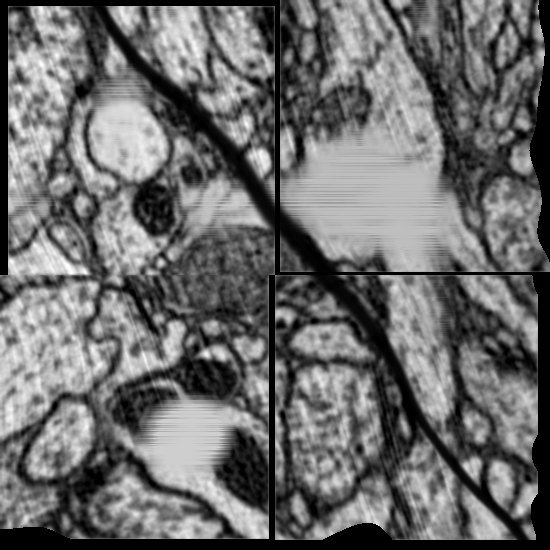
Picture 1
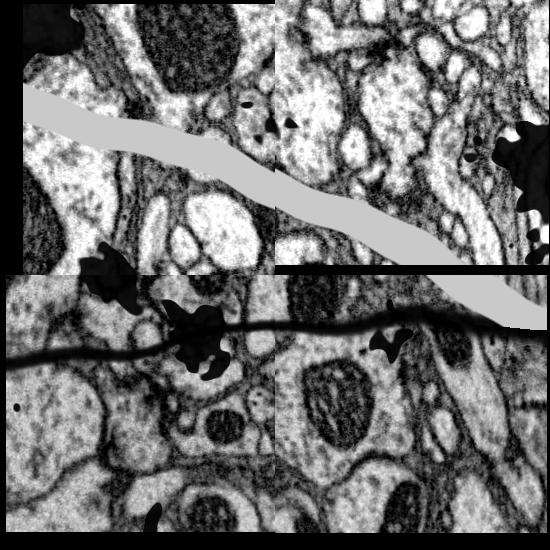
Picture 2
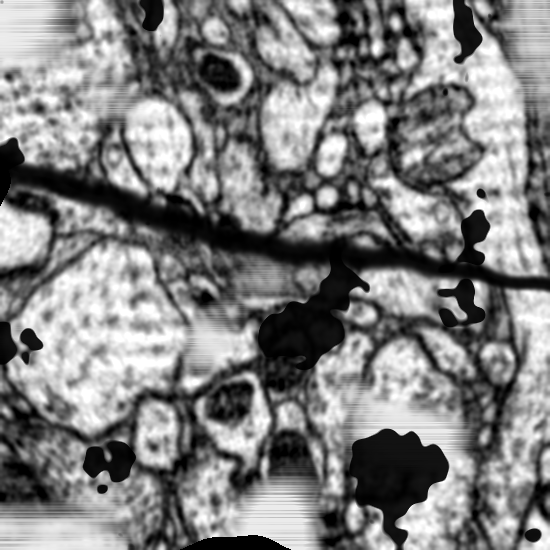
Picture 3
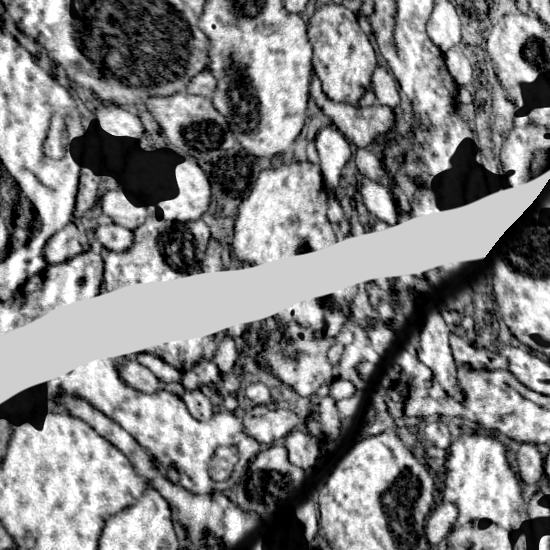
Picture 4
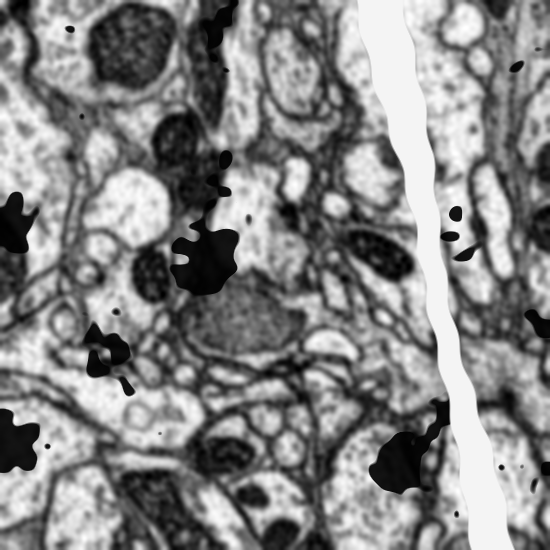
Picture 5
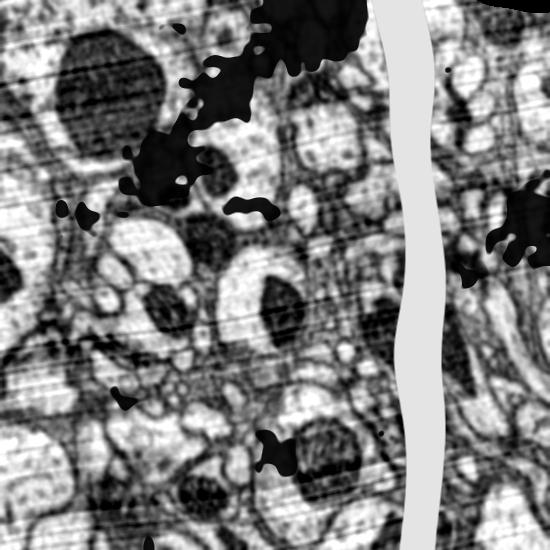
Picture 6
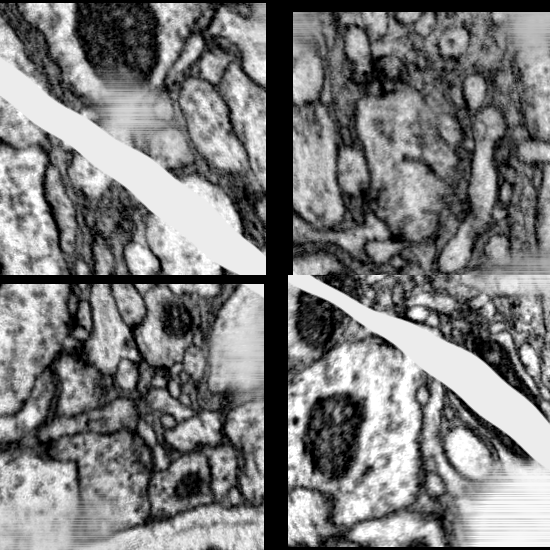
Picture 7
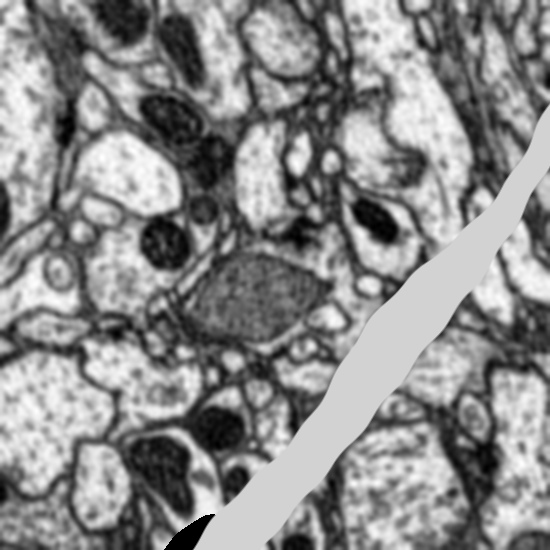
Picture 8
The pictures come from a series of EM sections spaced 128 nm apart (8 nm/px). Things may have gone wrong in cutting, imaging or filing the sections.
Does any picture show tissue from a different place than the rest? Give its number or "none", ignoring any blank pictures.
none

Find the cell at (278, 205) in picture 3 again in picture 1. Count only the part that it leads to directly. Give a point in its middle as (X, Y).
(197, 222)

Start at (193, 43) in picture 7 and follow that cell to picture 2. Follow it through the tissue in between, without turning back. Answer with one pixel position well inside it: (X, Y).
(219, 108)

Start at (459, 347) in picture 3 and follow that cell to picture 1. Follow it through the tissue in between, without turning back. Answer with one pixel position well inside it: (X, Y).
(325, 342)

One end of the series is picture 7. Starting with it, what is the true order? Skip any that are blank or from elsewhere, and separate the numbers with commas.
7, 2, 6, 4, 5, 8, 1, 3

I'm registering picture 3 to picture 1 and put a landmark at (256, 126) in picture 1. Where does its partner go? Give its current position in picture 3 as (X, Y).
(339, 110)

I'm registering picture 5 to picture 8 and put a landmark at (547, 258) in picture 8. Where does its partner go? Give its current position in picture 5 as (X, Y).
(529, 245)

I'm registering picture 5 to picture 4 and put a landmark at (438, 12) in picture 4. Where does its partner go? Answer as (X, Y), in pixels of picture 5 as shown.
(455, 17)

